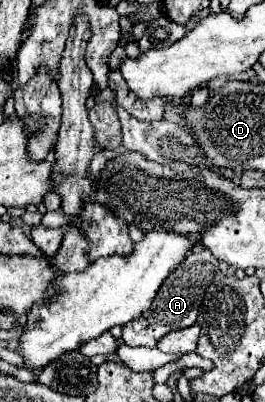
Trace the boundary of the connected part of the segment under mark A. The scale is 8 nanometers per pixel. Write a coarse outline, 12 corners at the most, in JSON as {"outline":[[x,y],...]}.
{"outline":[[194,247],[150,309],[122,327],[130,347],[156,347],[192,327],[218,261]]}

